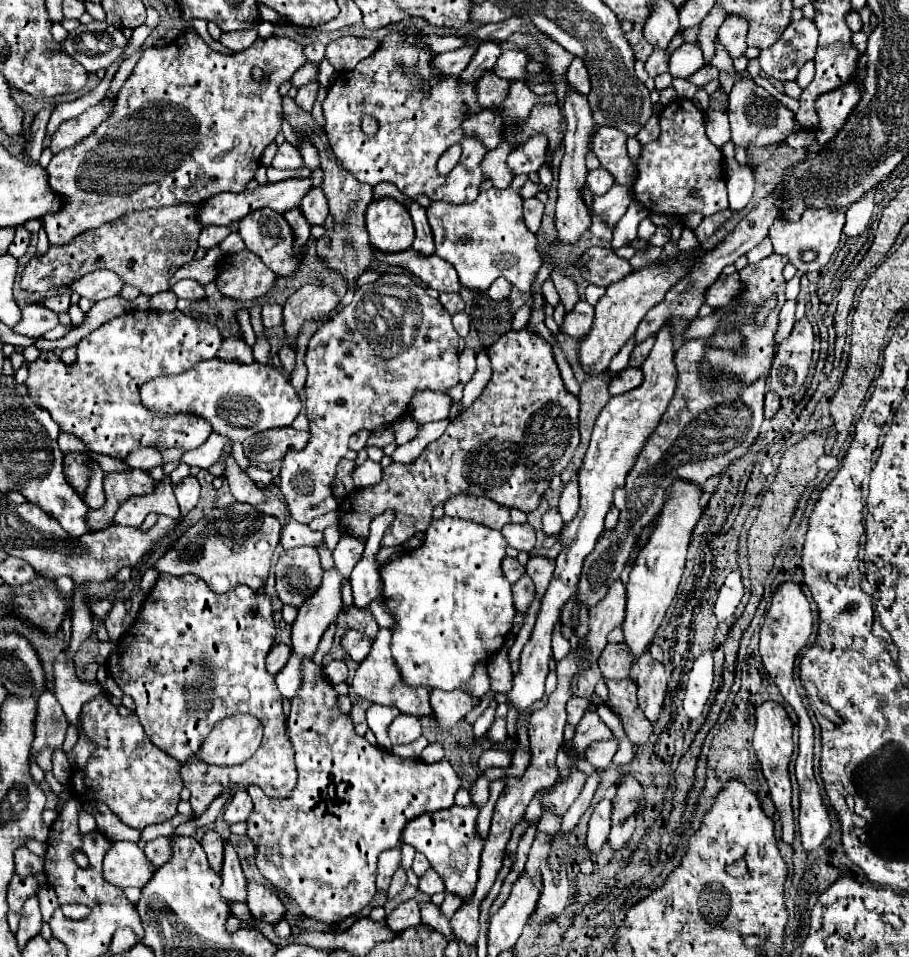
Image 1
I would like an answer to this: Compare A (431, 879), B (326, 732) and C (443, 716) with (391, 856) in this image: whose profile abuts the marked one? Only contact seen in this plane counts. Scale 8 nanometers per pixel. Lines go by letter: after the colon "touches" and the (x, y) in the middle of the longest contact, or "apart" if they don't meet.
A: apart
B: touches (377, 862)
C: apart

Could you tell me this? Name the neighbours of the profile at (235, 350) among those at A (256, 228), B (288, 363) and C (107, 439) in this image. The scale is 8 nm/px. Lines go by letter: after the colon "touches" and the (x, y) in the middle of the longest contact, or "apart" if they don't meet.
A: apart
B: apart
C: touches (220, 347)

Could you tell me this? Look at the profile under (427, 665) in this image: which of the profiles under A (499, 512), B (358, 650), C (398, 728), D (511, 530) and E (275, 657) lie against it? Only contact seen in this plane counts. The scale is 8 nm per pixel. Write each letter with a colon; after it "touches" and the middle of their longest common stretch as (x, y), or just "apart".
A: touches (473, 521)
B: apart
C: apart
D: touches (504, 538)
E: apart

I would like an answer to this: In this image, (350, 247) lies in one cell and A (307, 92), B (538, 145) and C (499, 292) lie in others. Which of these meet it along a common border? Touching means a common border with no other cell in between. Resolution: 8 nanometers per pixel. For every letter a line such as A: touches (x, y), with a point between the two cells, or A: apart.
A: touches (300, 108)
B: apart
C: apart

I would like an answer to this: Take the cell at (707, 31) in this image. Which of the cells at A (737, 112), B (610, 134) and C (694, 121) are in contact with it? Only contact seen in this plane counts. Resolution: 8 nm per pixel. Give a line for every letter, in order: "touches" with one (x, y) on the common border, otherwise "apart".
A: apart
B: apart
C: apart

